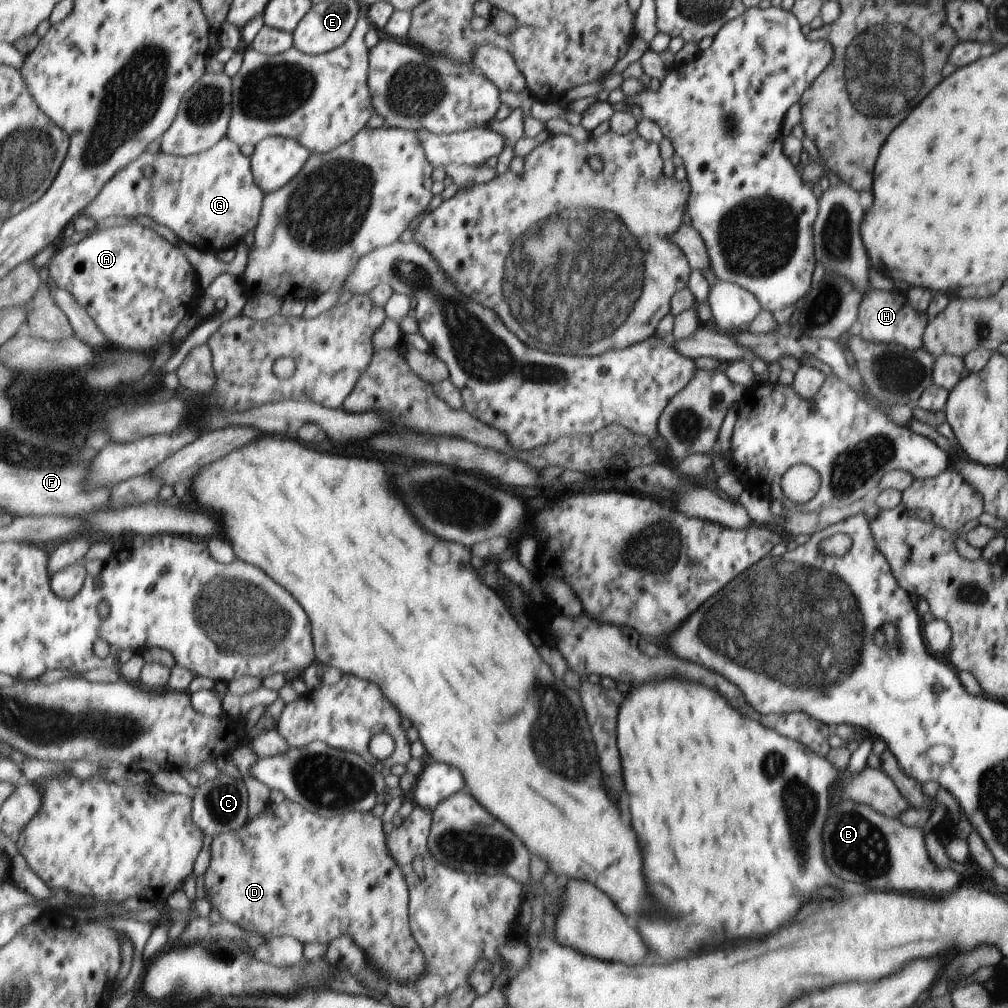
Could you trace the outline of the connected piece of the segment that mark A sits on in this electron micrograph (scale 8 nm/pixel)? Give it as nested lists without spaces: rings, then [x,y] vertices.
[[[132,223],[91,231],[57,252],[48,267],[50,278],[62,290],[69,290],[76,297],[115,348],[150,352],[158,350],[164,344],[175,343],[172,332],[180,326],[186,314],[196,310],[203,296],[196,278],[197,268],[190,262],[188,254],[180,246],[160,236],[156,230],[142,224]]]

